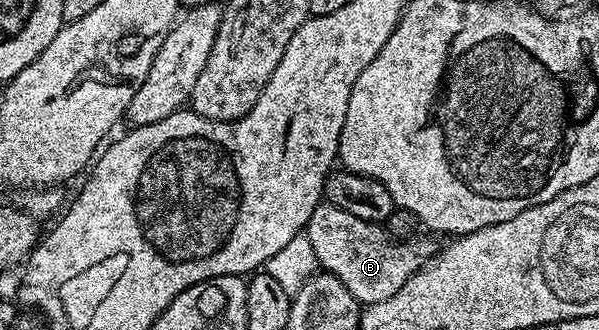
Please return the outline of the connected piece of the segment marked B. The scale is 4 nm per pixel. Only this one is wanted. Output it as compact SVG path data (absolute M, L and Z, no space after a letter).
M320 202L317 209L313 209L313 217L309 217L305 234L309 237L309 245L313 245L315 262L326 274L335 275L353 293L355 300L360 305L376 303L377 301L389 301L409 277L418 273L428 258L429 252L416 241L400 241L392 239L386 230L378 223L370 223L361 217L353 217L353 213L345 213L345 209L337 209L329 202Z

